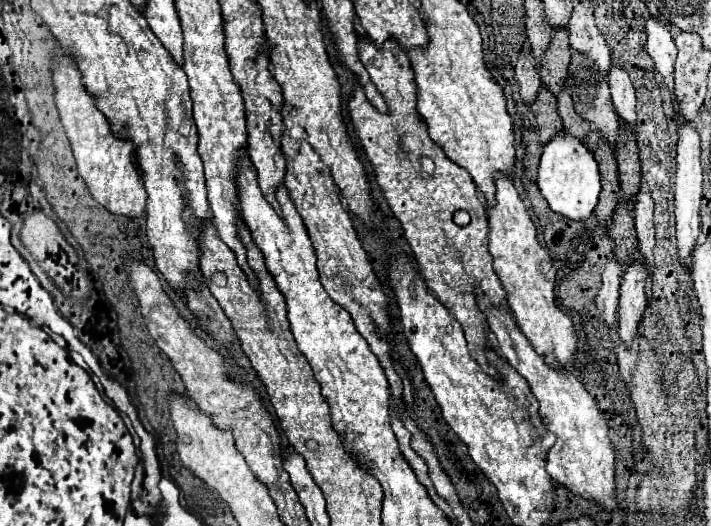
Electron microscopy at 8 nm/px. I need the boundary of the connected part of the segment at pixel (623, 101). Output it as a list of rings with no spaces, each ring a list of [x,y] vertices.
[[[612,61],[610,71],[608,71],[608,83],[610,83],[612,103],[614,103],[614,109],[616,109],[618,117],[634,127],[636,125],[634,85],[632,85],[628,73],[620,65],[616,65],[614,61]]]

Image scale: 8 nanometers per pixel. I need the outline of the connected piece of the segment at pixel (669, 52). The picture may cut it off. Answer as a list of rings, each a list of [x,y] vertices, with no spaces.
[[[656,15],[646,19],[646,51],[654,59],[654,67],[662,77],[674,75],[674,61],[676,61],[676,45],[670,37],[670,31],[658,21]]]

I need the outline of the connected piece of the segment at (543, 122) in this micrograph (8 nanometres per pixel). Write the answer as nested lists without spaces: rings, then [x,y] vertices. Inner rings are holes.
[[[542,87],[538,91],[538,97],[532,103],[532,113],[536,115],[536,123],[540,129],[540,143],[544,145],[552,133],[562,129],[562,119],[556,111],[556,97],[552,95],[552,91],[548,91],[546,87]]]

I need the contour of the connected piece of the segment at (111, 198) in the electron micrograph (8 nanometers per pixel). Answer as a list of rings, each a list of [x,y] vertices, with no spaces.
[[[58,55],[54,59],[54,99],[60,113],[60,121],[64,125],[66,137],[70,141],[78,173],[84,179],[90,195],[110,213],[124,215],[124,217],[140,217],[146,207],[146,191],[142,187],[140,173],[136,169],[134,159],[134,145],[118,139],[110,131],[110,123],[106,117],[96,109],[92,95],[82,87],[82,75],[68,55]]]

